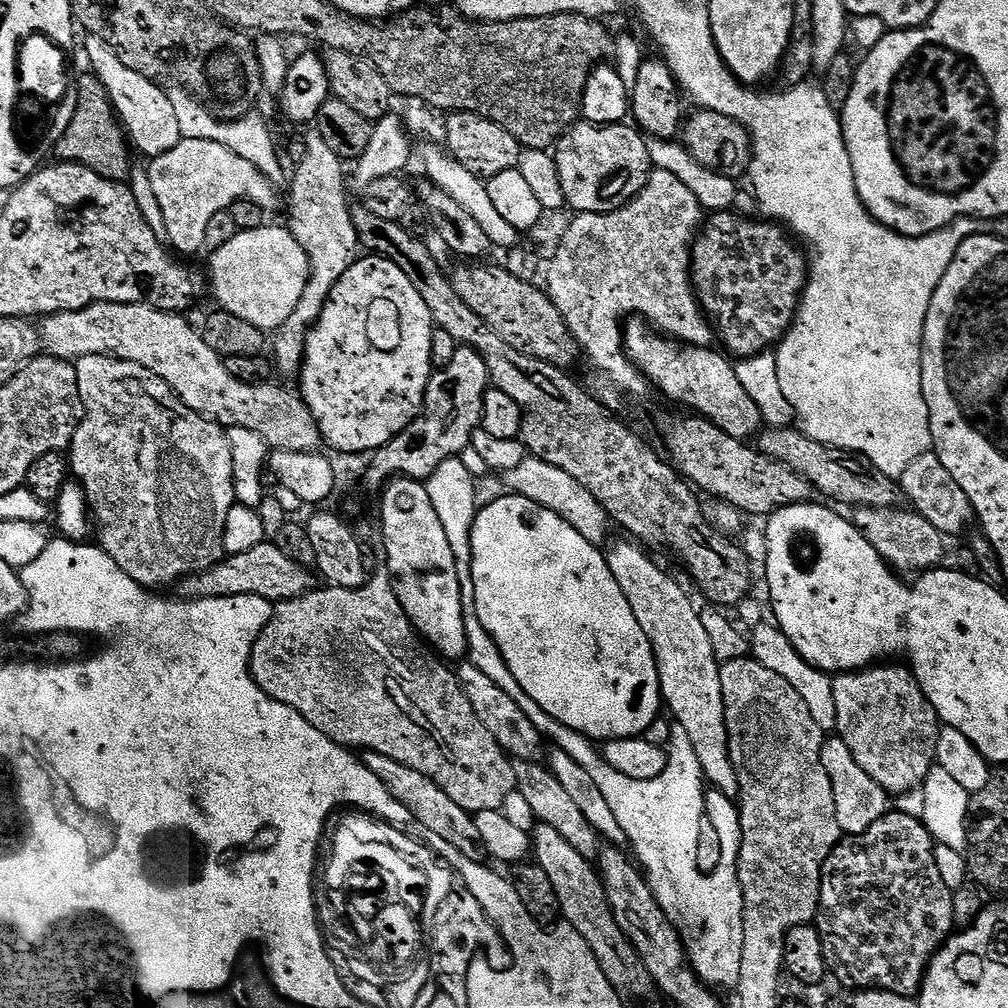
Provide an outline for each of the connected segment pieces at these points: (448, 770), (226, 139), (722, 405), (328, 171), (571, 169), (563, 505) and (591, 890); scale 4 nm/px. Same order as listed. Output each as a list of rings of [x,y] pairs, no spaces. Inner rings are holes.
[[[380,566],[380,569],[375,569],[374,574],[369,575],[368,580],[361,588],[334,588],[331,586],[316,586],[311,592],[302,594],[293,600],[279,601],[273,607],[272,617],[270,622],[262,630],[262,634],[252,644],[252,677],[256,680],[256,685],[259,686],[269,696],[278,702],[282,702],[286,706],[290,706],[290,710],[298,710],[298,714],[302,714],[302,718],[306,718],[306,722],[310,722],[310,726],[314,726],[314,730],[318,730],[322,734],[326,734],[326,738],[333,740],[335,744],[342,744],[349,750],[363,750],[364,752],[377,752],[378,754],[386,754],[386,758],[394,758],[394,762],[398,762],[402,766],[410,766],[414,770],[418,770],[418,774],[426,774],[426,778],[430,778],[430,782],[434,782],[434,786],[442,786],[443,792],[453,800],[458,802],[458,806],[462,806],[462,810],[470,813],[481,812],[482,810],[494,810],[495,812],[503,809],[506,802],[506,794],[516,791],[516,783],[514,782],[514,770],[512,769],[513,761],[510,759],[507,752],[502,750],[502,746],[498,746],[498,742],[494,738],[494,734],[490,734],[490,730],[486,730],[486,726],[482,726],[482,721],[479,720],[478,714],[474,714],[474,706],[470,706],[470,698],[466,698],[466,694],[462,694],[462,686],[458,682],[455,671],[433,649],[427,647],[418,635],[415,628],[412,627],[410,618],[406,618],[406,610],[402,610],[402,602],[398,602],[398,594],[394,594],[394,586],[392,585],[392,578],[388,575],[387,567]]]
[[[183,86],[169,87],[167,89],[170,98],[170,106],[174,106],[174,115],[178,117],[178,130],[181,137],[185,140],[201,140],[202,142],[218,142],[218,146],[226,146],[226,150],[234,150],[234,154],[238,154],[242,158],[246,158],[246,162],[250,162],[250,166],[254,166],[261,174],[267,178],[271,184],[280,186],[286,180],[286,172],[284,176],[284,164],[280,161],[280,156],[276,153],[276,144],[272,141],[272,132],[268,129],[268,124],[262,117],[257,114],[249,114],[242,117],[241,120],[220,120],[212,115],[187,88]]]
[[[643,318],[629,319],[623,330],[624,350],[629,360],[655,391],[657,388],[662,395],[685,404],[688,407],[685,409],[714,422],[714,426],[718,426],[718,430],[726,430],[730,438],[748,442],[761,431],[766,417],[751,401],[750,394],[746,394],[738,379],[735,363],[723,351],[715,352],[712,346],[698,348],[681,344],[657,332]]]
[[[308,131],[304,136],[304,157],[297,162],[296,173],[290,176],[292,189],[288,192],[286,227],[294,234],[298,246],[306,250],[306,258],[310,262],[310,278],[290,318],[286,318],[286,322],[275,329],[273,336],[276,337],[270,340],[275,371],[292,378],[299,377],[300,367],[304,365],[308,331],[318,322],[330,298],[330,290],[338,286],[338,278],[342,278],[342,274],[346,274],[346,270],[350,270],[350,266],[354,266],[362,256],[358,230],[354,230],[352,208],[348,204],[348,184],[344,181],[345,161],[334,154],[334,150],[330,150],[319,132]]]
[[[628,122],[573,124],[554,145],[565,205],[576,214],[613,212],[632,201],[646,186],[648,175],[654,170],[647,143],[649,141]]]
[[[529,458],[503,473],[502,480],[512,491],[509,493],[522,500],[538,502],[538,506],[550,510],[561,522],[574,526],[574,530],[582,534],[586,542],[593,546],[603,545],[603,540],[608,536],[608,524],[610,525],[608,512],[600,505],[598,498],[594,498],[594,494],[590,494],[590,490],[586,490],[582,482],[570,478],[566,470],[558,470],[558,466],[550,466],[544,460]]]
[[[537,823],[531,838],[535,863],[546,872],[555,893],[558,894],[561,917],[570,927],[578,930],[578,934],[582,934],[598,966],[602,966],[602,974],[606,974],[616,993],[623,997],[648,996],[651,992],[655,993],[657,986],[650,978],[650,970],[646,970],[646,962],[642,962],[630,938],[622,934],[622,926],[618,926],[610,910],[606,890],[600,883],[600,874],[594,867],[593,861],[587,856],[578,854],[578,850],[574,850],[574,846],[570,846],[570,842],[566,842],[566,838],[562,838],[562,834],[554,830],[554,826]]]

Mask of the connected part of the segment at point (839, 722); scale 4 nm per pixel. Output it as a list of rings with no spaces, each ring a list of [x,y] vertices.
[[[880,662],[861,668],[859,672],[841,672],[833,679],[832,689],[836,707],[835,735],[846,742],[850,754],[854,754],[854,762],[858,762],[858,766],[862,766],[862,770],[866,770],[866,774],[870,774],[870,778],[874,778],[874,782],[878,782],[878,786],[893,797],[917,791],[920,783],[931,774],[932,768],[934,772],[938,734],[942,725],[926,694],[922,694],[922,686],[918,686],[911,668],[900,662]]]

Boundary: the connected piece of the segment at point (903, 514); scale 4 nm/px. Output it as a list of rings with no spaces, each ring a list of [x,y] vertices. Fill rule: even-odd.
[[[907,507],[857,508],[851,513],[850,519],[866,538],[866,542],[870,542],[870,546],[878,550],[878,554],[887,562],[888,567],[897,573],[923,574],[937,567],[946,555],[944,533],[930,526],[926,518],[922,518]]]

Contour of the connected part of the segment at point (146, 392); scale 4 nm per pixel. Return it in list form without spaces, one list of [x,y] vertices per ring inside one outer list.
[[[83,356],[82,359],[75,361],[75,365],[78,374],[78,394],[82,398],[84,410],[70,445],[70,472],[88,499],[90,520],[94,525],[94,540],[98,547],[106,554],[110,554],[110,558],[114,558],[114,562],[118,562],[118,566],[122,566],[122,570],[126,570],[126,574],[134,578],[134,582],[149,590],[160,590],[163,584],[175,585],[224,559],[226,517],[238,503],[234,490],[234,454],[224,425],[207,420],[202,414],[187,408],[167,382],[158,378],[158,374],[154,374],[146,366],[138,366],[138,362],[120,360],[117,356]]]

